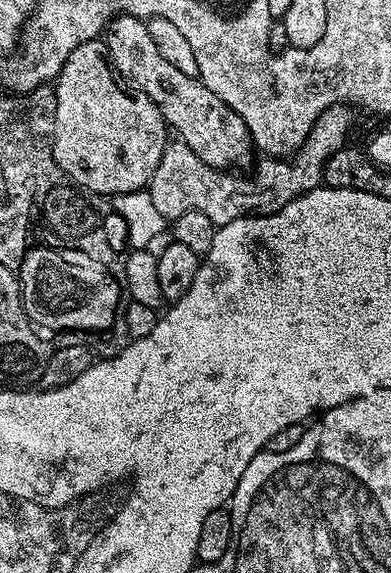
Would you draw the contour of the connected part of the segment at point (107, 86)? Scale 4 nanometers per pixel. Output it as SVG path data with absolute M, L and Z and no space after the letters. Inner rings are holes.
M90 39L76 46L69 54L53 85L56 94L56 122L54 123L54 157L79 188L86 188L98 195L113 198L125 192L140 192L149 185L156 166L168 143L168 125L160 110L144 94L121 76L114 65L109 46L101 39Z

